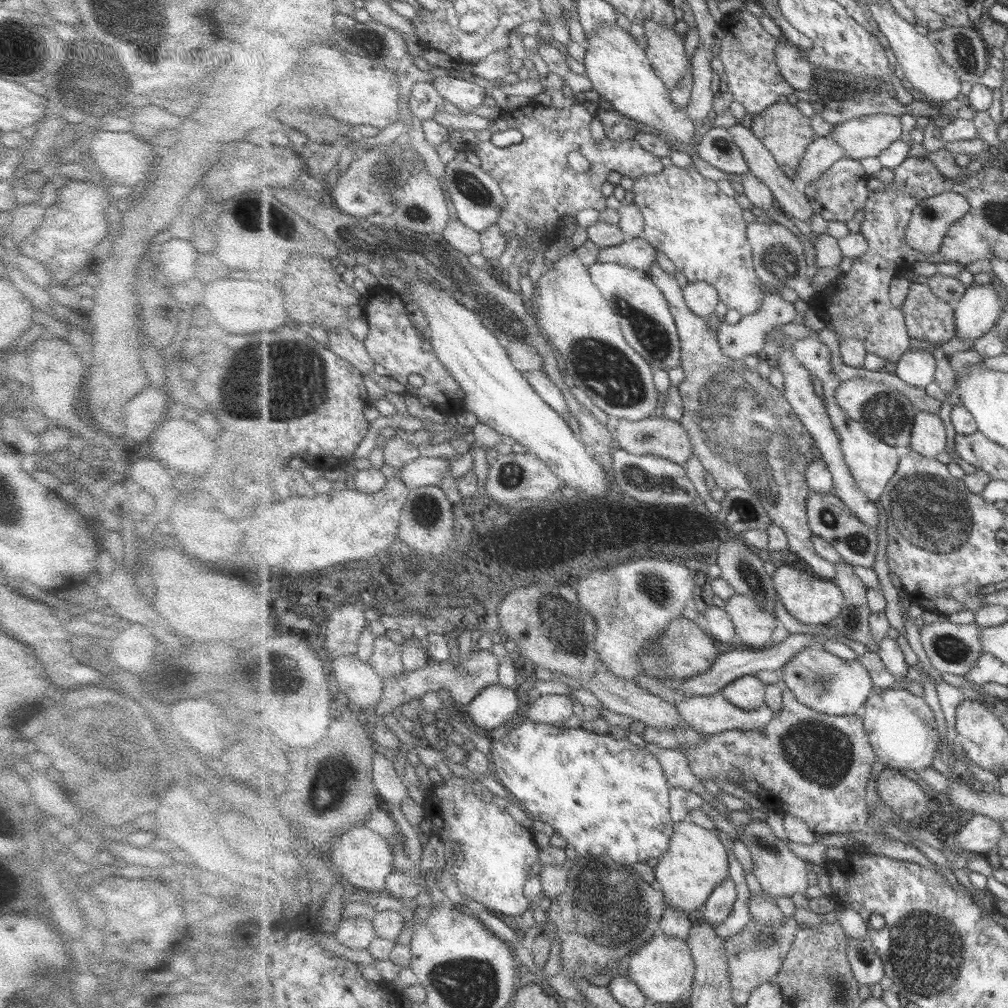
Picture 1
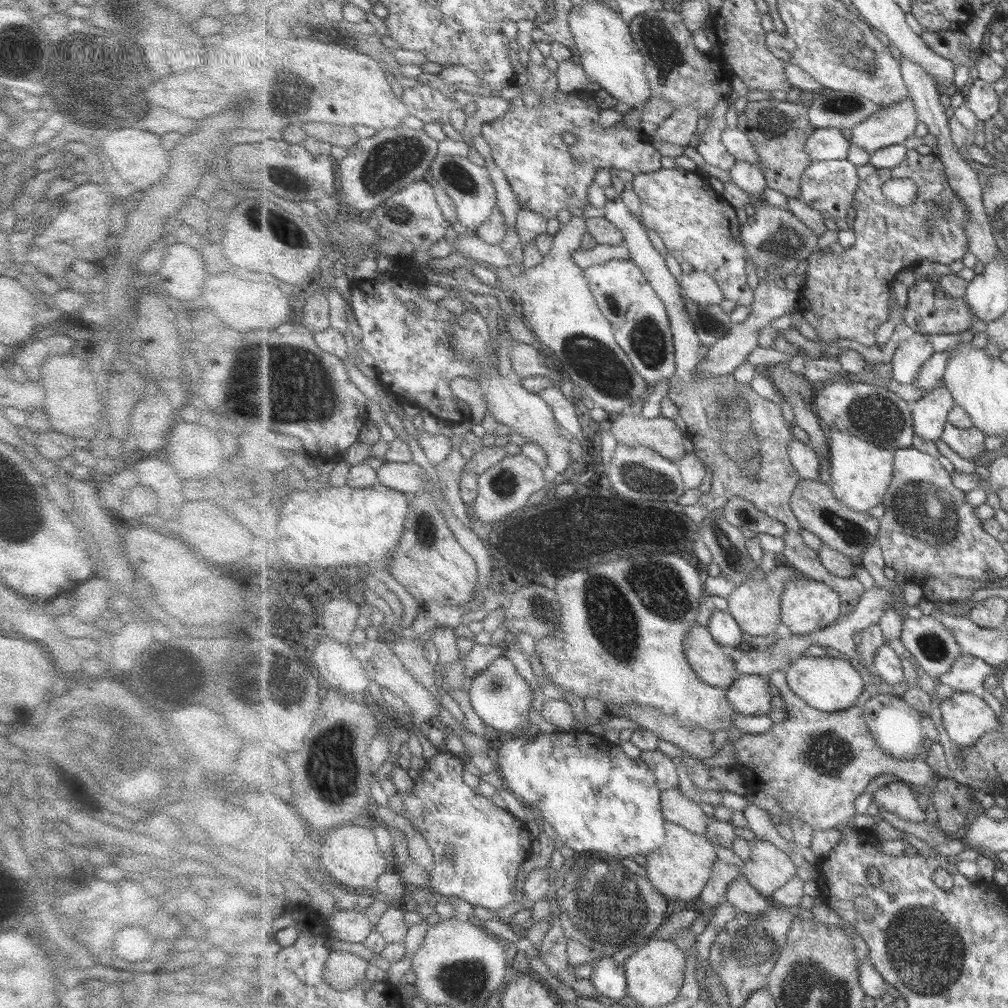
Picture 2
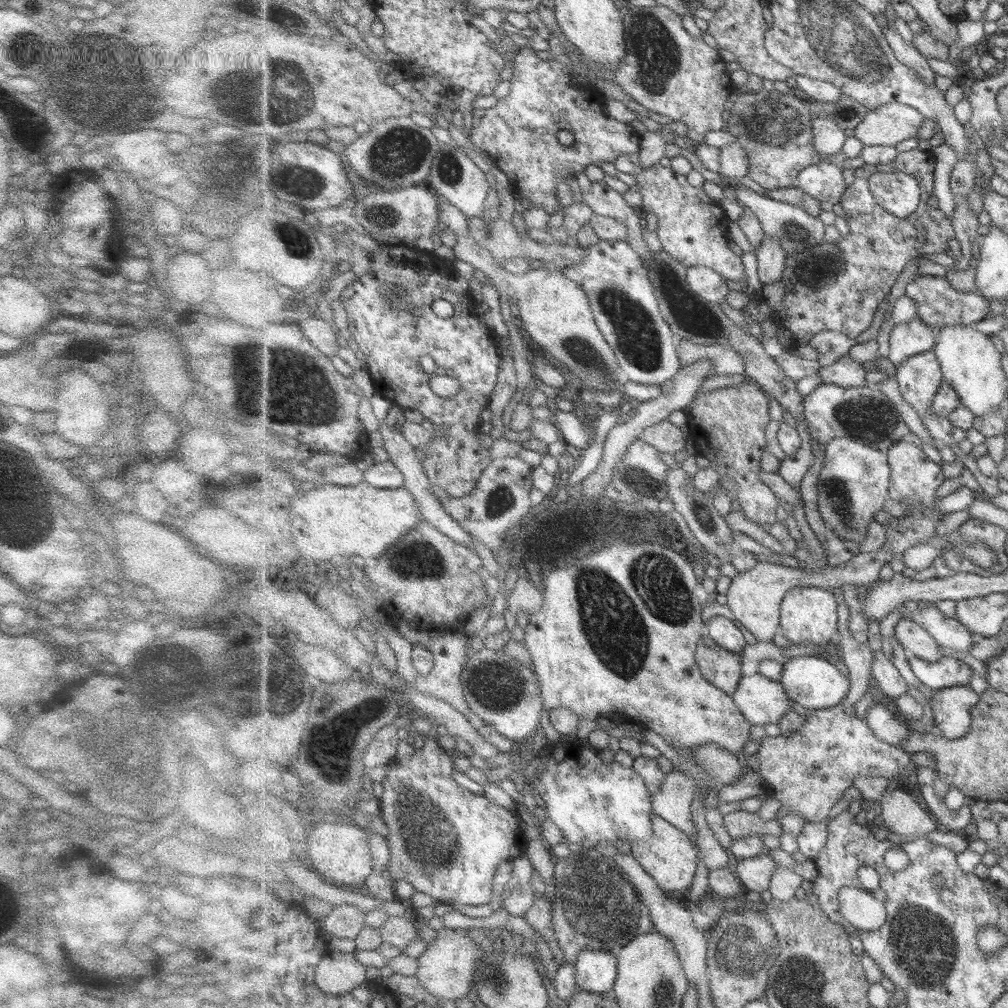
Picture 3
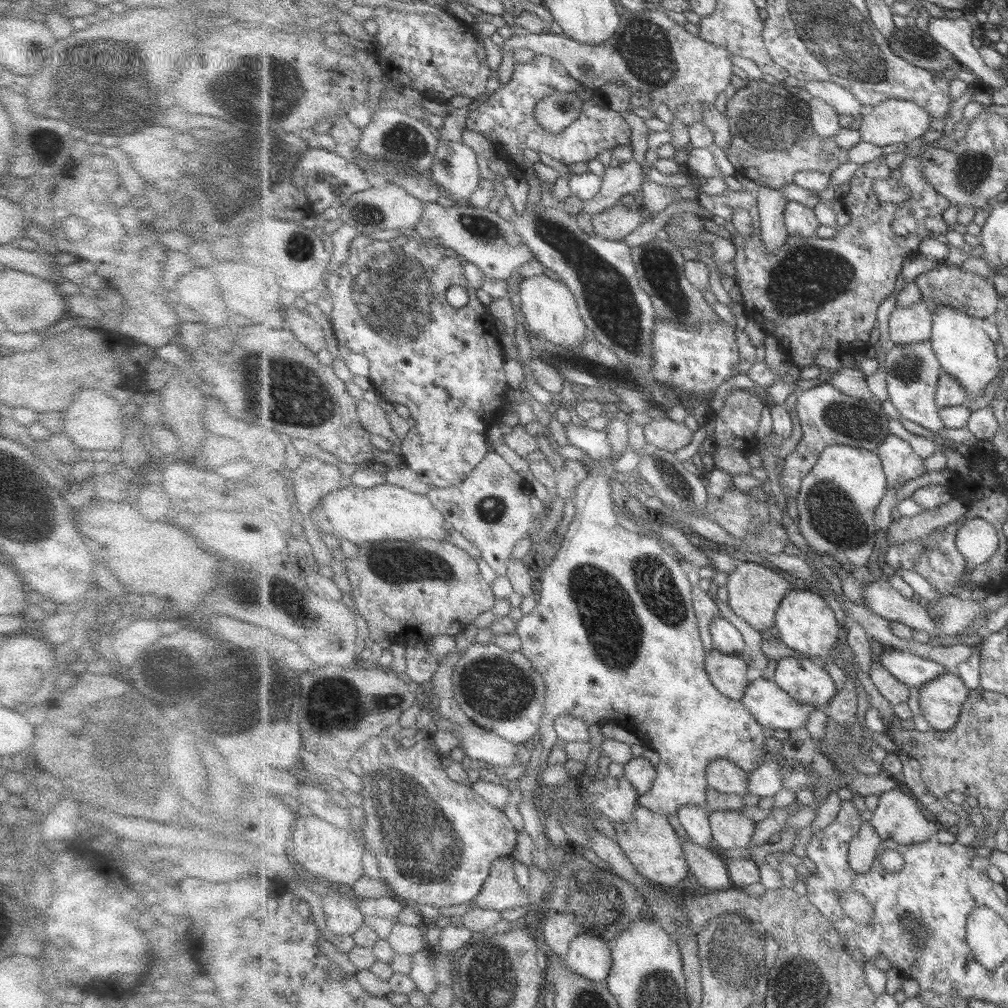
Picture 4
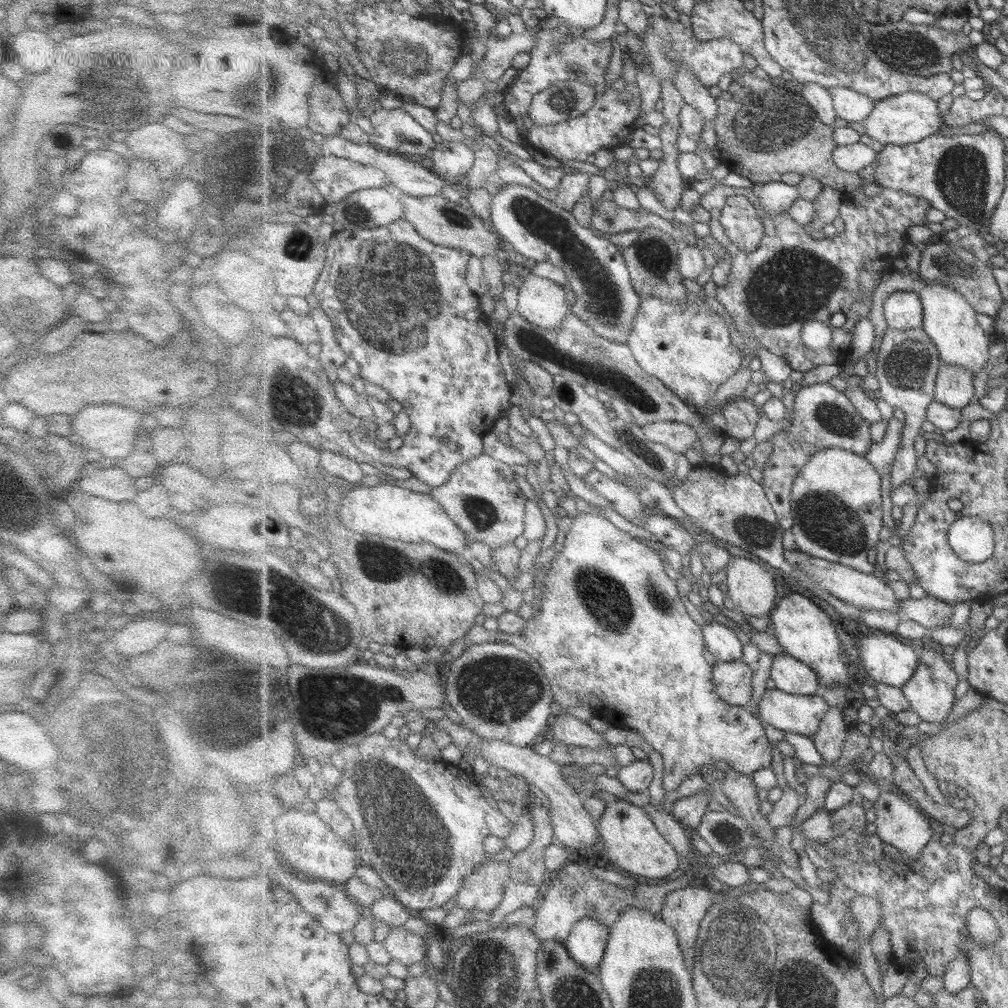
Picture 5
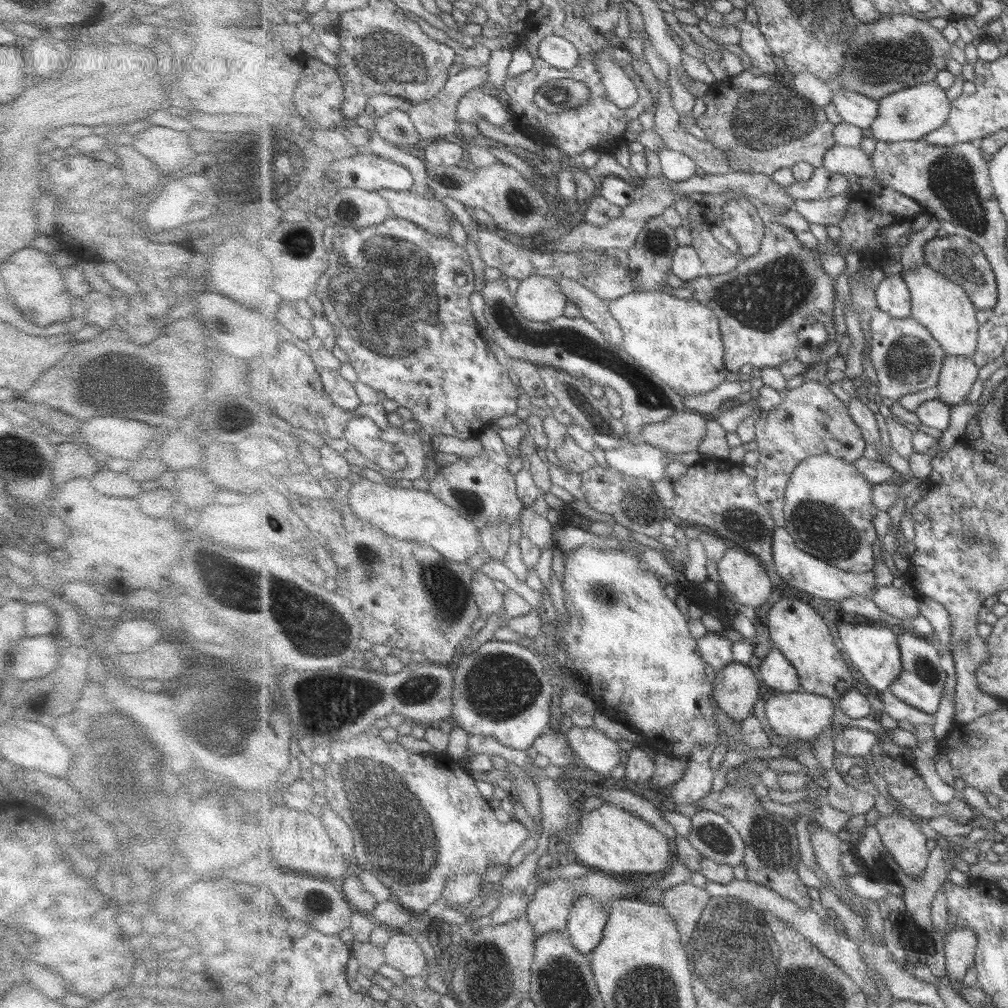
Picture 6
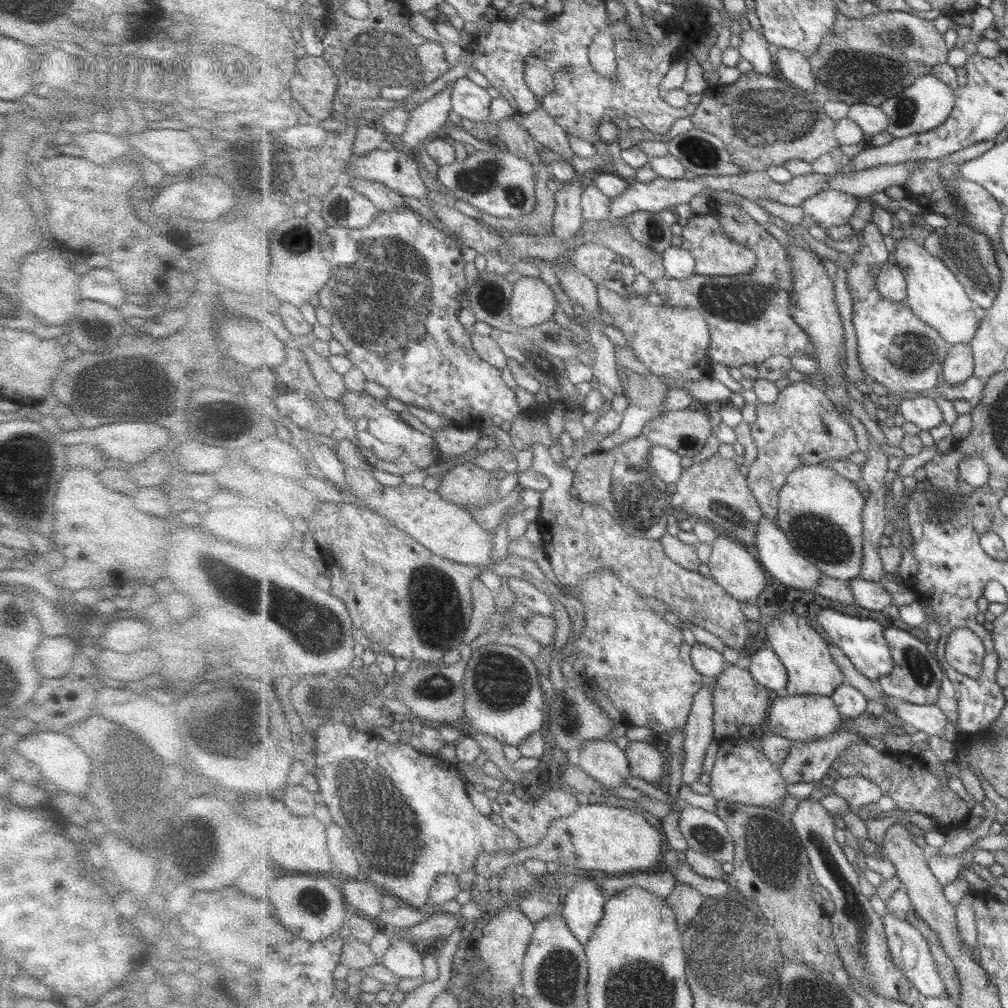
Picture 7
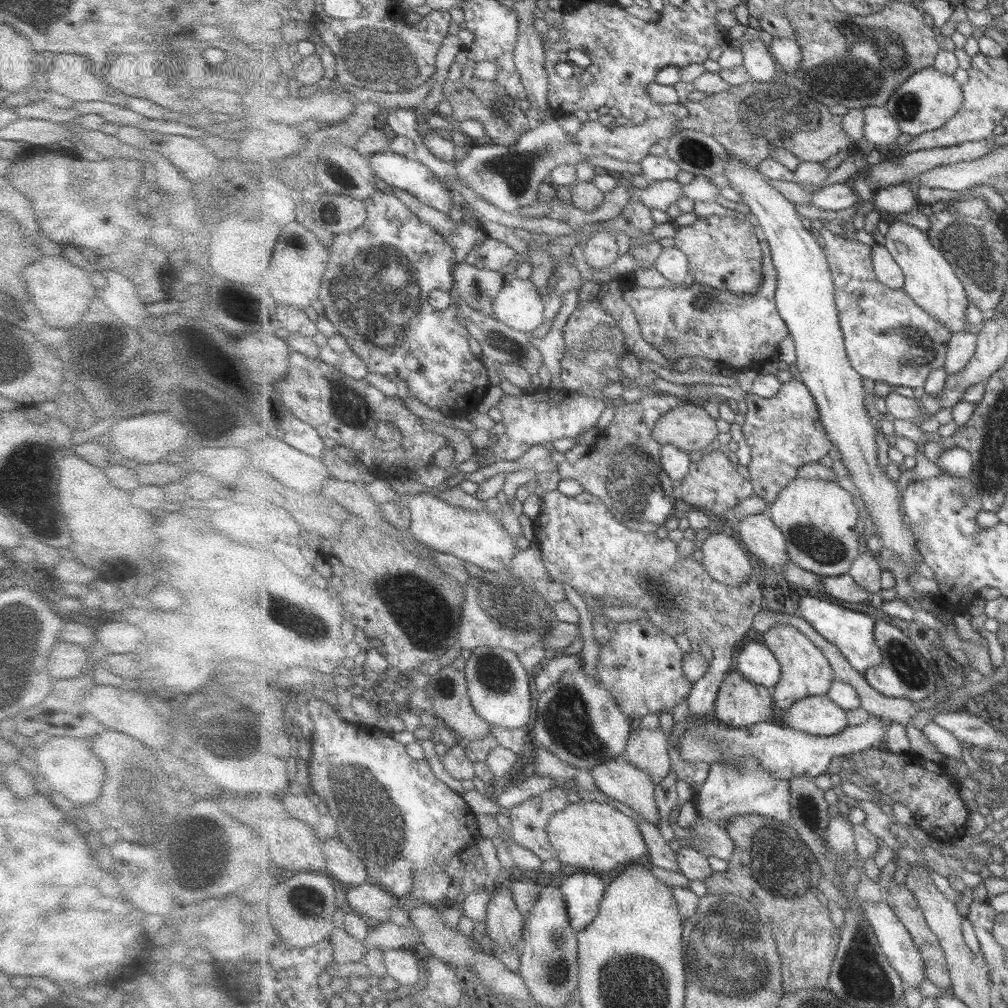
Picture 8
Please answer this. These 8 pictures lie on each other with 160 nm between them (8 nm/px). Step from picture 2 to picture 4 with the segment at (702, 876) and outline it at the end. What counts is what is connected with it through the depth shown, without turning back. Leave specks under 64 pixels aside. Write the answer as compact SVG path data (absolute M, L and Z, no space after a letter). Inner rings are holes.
M637 806L633 813L634 822L624 822L615 826L617 842L630 858L629 862L651 883L659 886L677 886L689 874L688 858L685 856L681 838L667 817L656 814L643 806Z

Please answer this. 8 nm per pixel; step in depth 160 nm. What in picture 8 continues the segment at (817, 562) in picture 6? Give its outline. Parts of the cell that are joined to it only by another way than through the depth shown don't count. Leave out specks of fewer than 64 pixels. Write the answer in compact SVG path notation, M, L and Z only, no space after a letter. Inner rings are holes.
M768 511L747 515L729 523L739 526L734 530L743 547L776 573L782 573L792 558L783 531L773 522Z

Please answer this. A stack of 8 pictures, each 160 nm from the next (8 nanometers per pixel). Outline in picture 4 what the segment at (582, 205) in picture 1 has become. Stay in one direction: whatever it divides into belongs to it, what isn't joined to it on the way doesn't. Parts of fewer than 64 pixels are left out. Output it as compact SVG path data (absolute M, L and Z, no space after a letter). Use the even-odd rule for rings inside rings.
M535 56L528 64L516 64L510 80L499 86L486 103L470 111L465 128L482 134L495 144L500 156L505 161L510 159L508 161L510 169L519 174L521 172L513 159L522 158L523 150L547 154L567 165L595 160L604 150L613 150L617 146L631 146L631 128L623 115L605 108L603 104L593 104L584 83L573 78L561 62L548 56ZM557 90L576 92L584 100L584 109L579 119L560 133L553 134L541 126L534 110L542 98L547 98L551 91Z

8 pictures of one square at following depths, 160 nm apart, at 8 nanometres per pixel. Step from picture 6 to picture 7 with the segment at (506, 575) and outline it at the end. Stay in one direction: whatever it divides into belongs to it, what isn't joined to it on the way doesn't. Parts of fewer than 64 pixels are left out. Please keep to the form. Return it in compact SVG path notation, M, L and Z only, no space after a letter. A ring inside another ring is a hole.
M515 577L508 578L508 585L516 594L523 610L535 615L554 616L556 608L552 605L553 601L546 592L539 590L526 580Z

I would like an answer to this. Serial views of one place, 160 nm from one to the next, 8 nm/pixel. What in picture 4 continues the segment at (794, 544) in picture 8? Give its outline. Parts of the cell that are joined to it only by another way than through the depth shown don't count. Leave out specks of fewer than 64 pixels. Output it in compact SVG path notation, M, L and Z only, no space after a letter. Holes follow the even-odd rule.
M842 444L828 446L803 479L797 496L798 527L807 545L818 555L843 551L855 566L865 567L875 552L876 512L888 489L879 453Z

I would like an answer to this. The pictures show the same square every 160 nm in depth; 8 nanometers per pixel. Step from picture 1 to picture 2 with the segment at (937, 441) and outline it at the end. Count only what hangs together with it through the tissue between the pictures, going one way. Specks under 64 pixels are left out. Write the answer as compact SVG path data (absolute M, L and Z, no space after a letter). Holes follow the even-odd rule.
M939 387L911 404L916 434L923 440L942 440L948 416L956 403L946 387Z

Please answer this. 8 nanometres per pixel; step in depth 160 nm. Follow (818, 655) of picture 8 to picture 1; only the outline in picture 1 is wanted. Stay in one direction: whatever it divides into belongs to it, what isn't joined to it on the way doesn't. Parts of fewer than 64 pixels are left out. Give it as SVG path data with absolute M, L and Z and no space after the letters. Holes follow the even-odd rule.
M792 561L786 565L777 567L773 572L775 588L785 608L799 622L820 627L828 622L836 620L844 606L844 591L833 581L823 579L821 576L811 576L808 571L802 571Z

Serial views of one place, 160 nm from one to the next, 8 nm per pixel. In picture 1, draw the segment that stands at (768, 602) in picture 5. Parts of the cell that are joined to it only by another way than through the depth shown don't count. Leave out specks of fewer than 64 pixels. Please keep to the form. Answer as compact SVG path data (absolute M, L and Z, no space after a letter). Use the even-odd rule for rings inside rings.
M735 594L726 601L724 609L732 615L736 633L747 648L765 649L775 644L775 615L767 607L761 606L755 598Z

